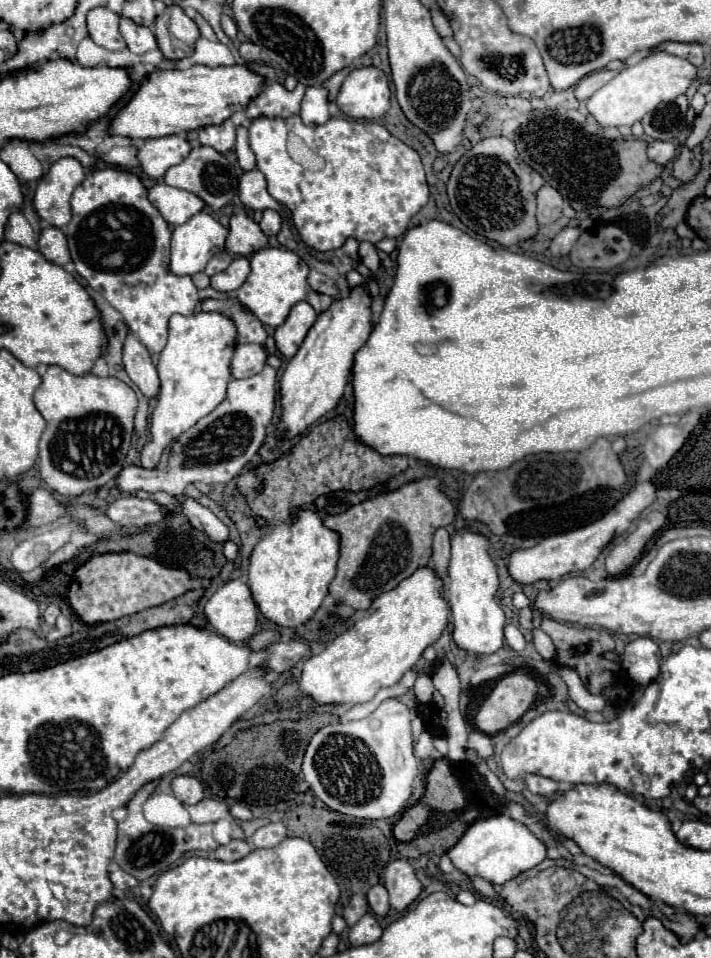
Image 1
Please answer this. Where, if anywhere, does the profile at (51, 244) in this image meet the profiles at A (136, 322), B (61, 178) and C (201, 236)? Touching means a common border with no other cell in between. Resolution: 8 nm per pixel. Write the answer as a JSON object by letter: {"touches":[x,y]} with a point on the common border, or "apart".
{"A":{"touches":[67,244]},"B":{"touches":[53,226]},"C":"apart"}

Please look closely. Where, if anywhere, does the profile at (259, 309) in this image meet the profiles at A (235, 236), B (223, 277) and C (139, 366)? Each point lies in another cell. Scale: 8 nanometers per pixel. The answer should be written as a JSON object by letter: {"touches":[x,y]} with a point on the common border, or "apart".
{"A":{"touches":[259,249]},"B":{"touches":[240,286]},"C":"apart"}

